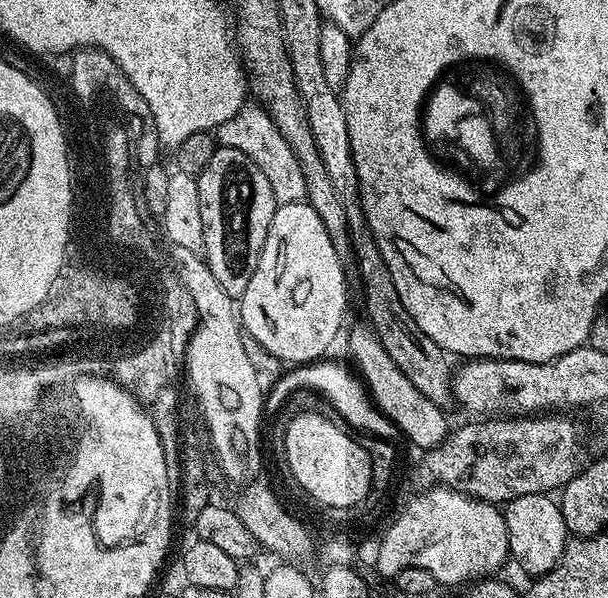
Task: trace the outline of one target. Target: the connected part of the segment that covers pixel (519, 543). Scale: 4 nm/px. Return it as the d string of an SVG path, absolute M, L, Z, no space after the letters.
M543 493L519 495L519 499L504 506L503 512L512 564L515 563L523 572L530 573L530 578L533 579L551 571L563 555L565 542L570 536L569 529L563 523L560 504L552 496Z

